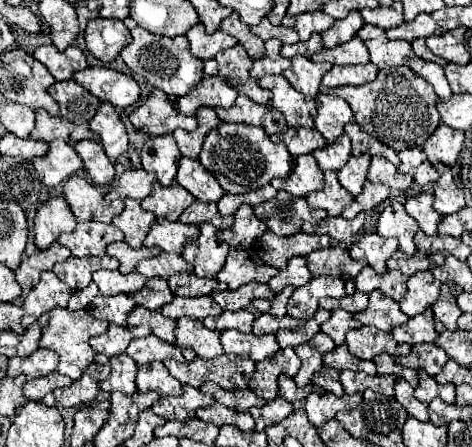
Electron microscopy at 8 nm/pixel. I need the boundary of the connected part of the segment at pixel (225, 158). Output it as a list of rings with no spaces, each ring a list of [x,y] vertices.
[[[221,123],[215,127],[205,137],[199,161],[227,193],[255,191],[271,183],[275,177],[287,177],[293,169],[293,157],[287,153],[285,145],[273,143],[263,129],[243,123]]]

